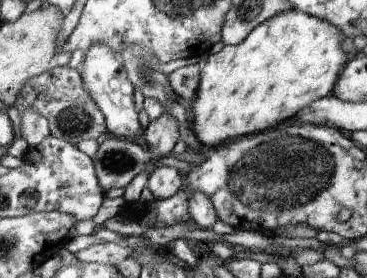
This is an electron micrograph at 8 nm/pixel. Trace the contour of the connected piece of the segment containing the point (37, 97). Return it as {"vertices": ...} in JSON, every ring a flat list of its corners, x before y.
{"vertices":[[51,66,50,71,25,83,16,104,19,114,27,109,33,109,39,115,43,115,48,120,50,134,71,144,78,144,81,140,87,139,97,140,100,135,108,131,103,113,83,87,83,79,78,69]]}

